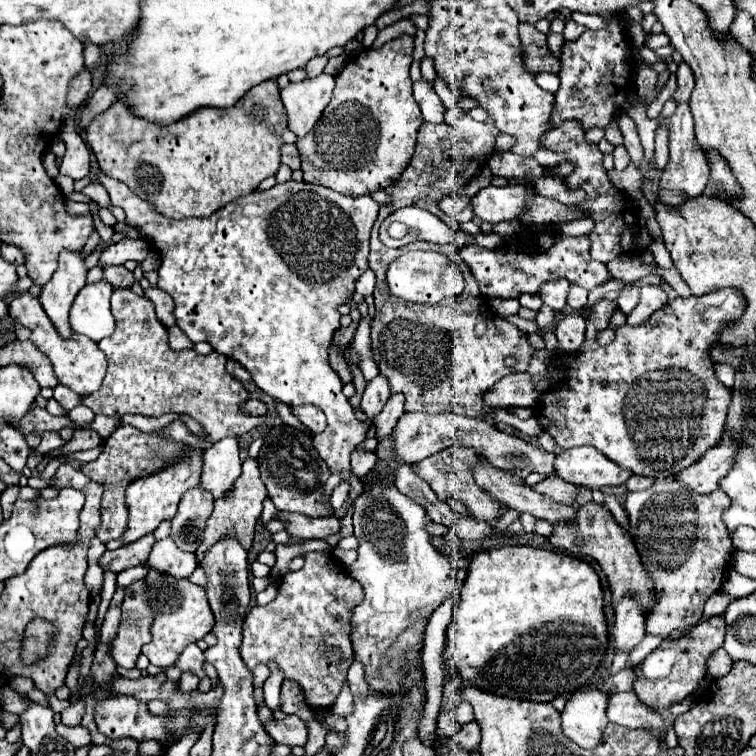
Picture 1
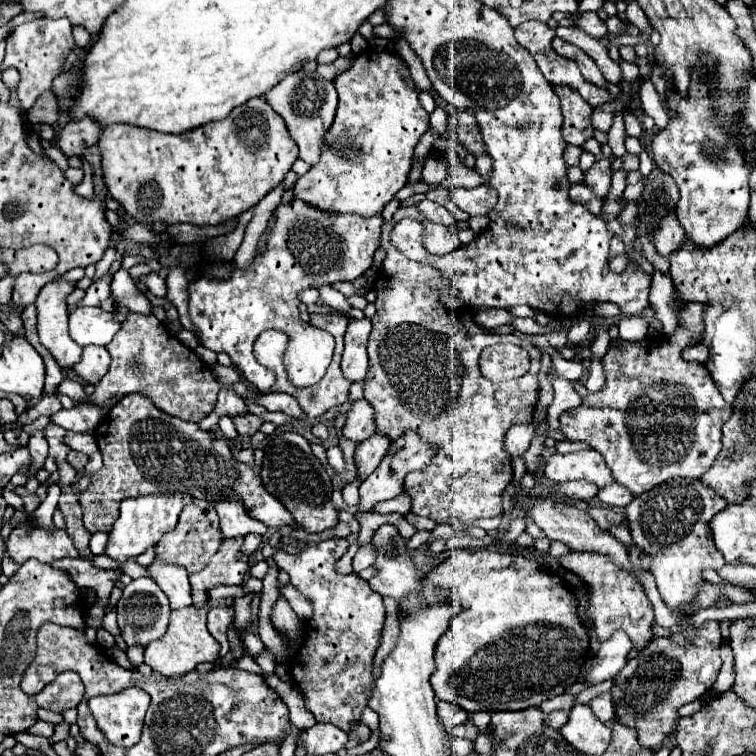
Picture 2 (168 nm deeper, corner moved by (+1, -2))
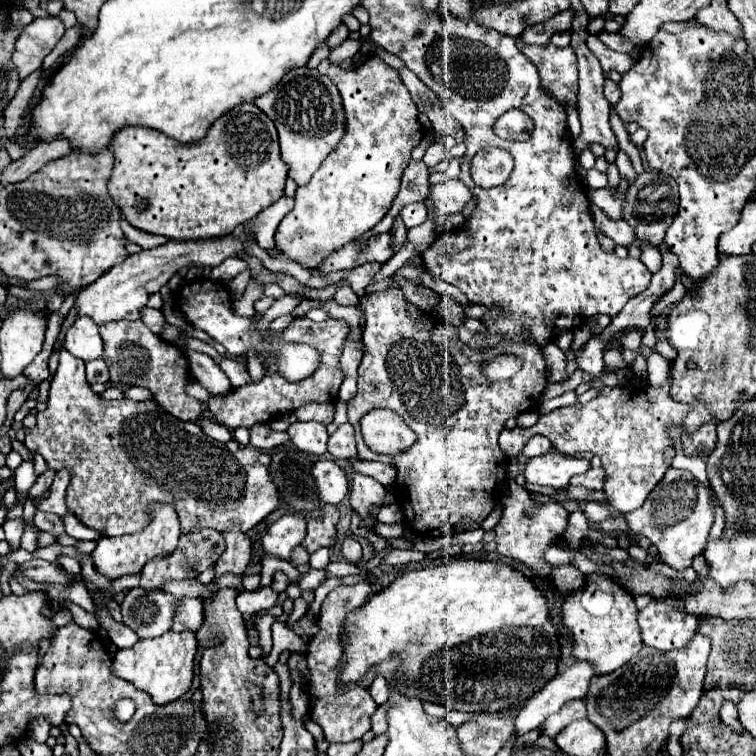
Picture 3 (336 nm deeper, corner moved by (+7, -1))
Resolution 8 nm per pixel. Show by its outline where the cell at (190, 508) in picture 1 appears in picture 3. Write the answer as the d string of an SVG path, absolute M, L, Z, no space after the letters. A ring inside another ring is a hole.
M194 529L190 533L184 533L178 541L178 547L166 555L166 557L154 557L150 559L144 569L142 569L142 581L140 587L144 589L160 589L160 585L164 581L170 579L190 579L190 577L198 577L206 567L214 565L220 557L220 553L224 551L224 541L220 541L220 531L216 529Z

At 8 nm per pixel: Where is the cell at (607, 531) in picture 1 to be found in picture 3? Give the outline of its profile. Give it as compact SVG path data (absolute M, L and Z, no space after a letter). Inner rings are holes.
M586 575L586 583L580 589L568 591L562 605L564 625L572 631L574 639L574 657L578 661L592 661L592 665L596 665L596 675L612 673L628 663L644 645L636 615L638 607L634 597L614 579L606 577L604 581L595 582Z

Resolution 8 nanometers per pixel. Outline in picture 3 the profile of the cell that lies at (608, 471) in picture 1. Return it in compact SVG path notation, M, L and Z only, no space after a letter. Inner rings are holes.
M550 451L540 457L532 457L526 465L524 477L528 483L546 485L546 487L566 487L572 475L586 473L590 469L590 461L562 455L558 451Z

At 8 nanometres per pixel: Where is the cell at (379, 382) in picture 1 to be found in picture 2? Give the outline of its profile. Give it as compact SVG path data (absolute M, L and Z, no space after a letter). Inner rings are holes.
M358 400L352 404L346 414L346 422L342 426L342 436L356 444L364 442L374 434L374 410L366 400Z

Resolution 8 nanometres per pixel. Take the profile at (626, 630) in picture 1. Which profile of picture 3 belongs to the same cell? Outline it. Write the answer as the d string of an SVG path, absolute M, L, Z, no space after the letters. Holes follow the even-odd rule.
M578 661L566 671L558 673L540 693L536 693L526 703L524 709L518 711L518 717L514 721L518 735L524 735L540 727L544 719L558 713L566 701L586 697L594 675L594 665L588 661Z

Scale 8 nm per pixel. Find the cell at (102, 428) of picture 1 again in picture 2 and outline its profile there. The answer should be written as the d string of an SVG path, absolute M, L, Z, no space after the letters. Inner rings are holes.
M36 432L34 436L30 436L28 452L30 452L30 458L32 458L30 472L36 474L38 470L44 468L44 462L46 462L46 456L48 456L48 442L46 442L42 432Z

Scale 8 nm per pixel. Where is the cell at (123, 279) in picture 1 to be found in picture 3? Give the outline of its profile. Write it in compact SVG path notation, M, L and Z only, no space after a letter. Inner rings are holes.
M144 307L140 309L140 321L156 335L162 333L162 325L164 325L164 317L162 317L162 311L160 309L150 309L150 307Z

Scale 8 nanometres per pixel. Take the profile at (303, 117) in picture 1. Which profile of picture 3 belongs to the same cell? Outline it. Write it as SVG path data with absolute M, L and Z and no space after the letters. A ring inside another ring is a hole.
M290 69L280 83L254 101L276 125L280 135L282 159L290 165L290 177L296 185L306 185L324 157L340 143L344 135L344 109L336 85L318 69Z

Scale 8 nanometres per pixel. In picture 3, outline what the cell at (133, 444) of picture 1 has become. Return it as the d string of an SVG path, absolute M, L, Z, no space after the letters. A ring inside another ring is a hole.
M58 349L58 369L50 383L48 409L36 415L38 425L26 435L24 445L40 453L48 467L72 469L70 487L66 491L66 505L78 517L78 521L102 535L124 535L136 533L144 525L144 505L148 501L172 503L178 511L182 533L188 533L196 521L202 527L224 529L228 521L240 521L244 531L258 525L264 517L278 509L278 493L268 477L270 455L254 449L250 445L240 447L236 453L230 453L228 447L220 441L208 437L200 425L180 421L166 413L156 401L104 401L88 385L84 375L84 361L68 353L68 349Z

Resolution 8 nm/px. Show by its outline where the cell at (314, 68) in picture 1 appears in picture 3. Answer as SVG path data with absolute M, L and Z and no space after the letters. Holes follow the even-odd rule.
M340 25L340 27L326 39L326 45L328 45L328 49L336 49L336 47L342 45L346 39L348 39L348 27L346 27L346 25Z

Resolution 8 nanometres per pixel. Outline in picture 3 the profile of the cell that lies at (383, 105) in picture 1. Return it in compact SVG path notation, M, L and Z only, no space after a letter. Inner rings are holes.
M378 55L364 59L350 71L334 67L328 61L320 63L318 71L330 77L340 91L346 115L346 133L338 147L322 161L312 179L296 189L294 209L280 221L276 231L276 247L306 269L314 269L328 253L370 231L384 217L388 205L392 205L392 197L396 197L400 189L400 177L404 165L410 161L410 151L420 143L424 133L424 127L418 123L418 109L400 81L398 71L386 65Z

